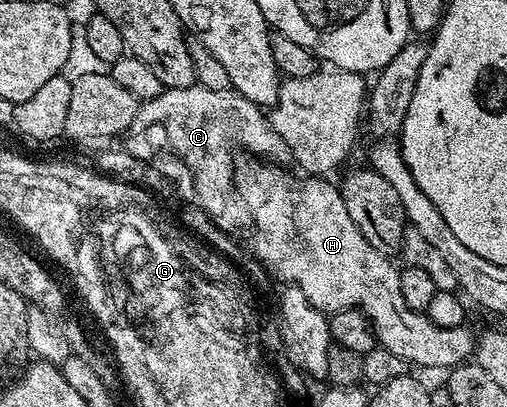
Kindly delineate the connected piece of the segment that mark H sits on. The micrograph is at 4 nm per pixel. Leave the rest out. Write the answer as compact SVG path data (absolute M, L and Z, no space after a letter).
M269 160L253 162L238 161L235 166L235 190L243 199L245 206L251 211L251 226L257 229L253 238L253 250L258 262L269 271L270 275L277 274L285 284L303 288L303 296L315 304L315 308L326 312L358 309L368 318L376 335L379 346L395 353L403 361L414 367L445 366L452 368L462 365L465 358L474 353L475 337L468 330L468 325L455 328L443 328L433 323L429 315L420 310L407 308L407 300L403 300L403 292L399 289L401 270L393 267L388 257L380 254L355 228L355 220L343 202L343 196L336 185L329 183L321 176L300 176L296 178L288 174L286 167L274 164Z

